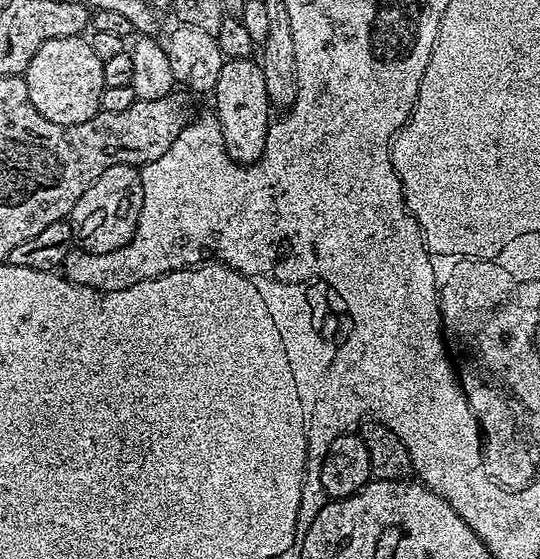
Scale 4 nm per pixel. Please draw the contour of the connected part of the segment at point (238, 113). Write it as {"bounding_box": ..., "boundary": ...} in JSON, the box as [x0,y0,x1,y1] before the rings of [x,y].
{"bounding_box":[214,59,270,164],"boundary":[[[225,59],[222,74],[218,74],[218,86],[214,93],[216,109],[214,115],[224,139],[224,149],[231,160],[239,160],[241,164],[250,164],[259,160],[266,146],[266,134],[270,123],[270,105],[266,94],[266,78],[262,78],[262,70],[255,59]]]}

